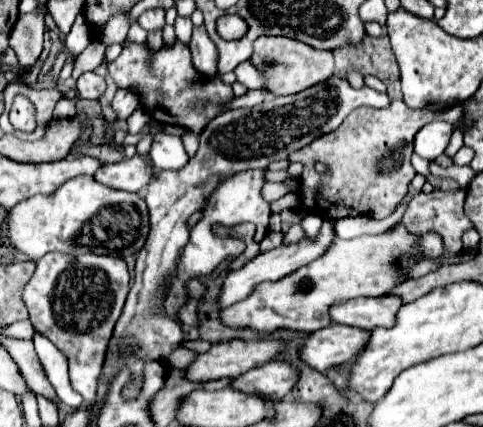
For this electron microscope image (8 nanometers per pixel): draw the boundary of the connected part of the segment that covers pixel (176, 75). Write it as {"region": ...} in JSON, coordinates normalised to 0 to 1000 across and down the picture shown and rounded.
{"region":[[[366,89],[358,103],[337,103],[325,122],[313,122],[304,98],[263,98],[255,103],[251,131],[222,145],[222,169],[246,206],[284,206],[292,253],[300,253],[321,286],[375,295],[404,314],[416,314],[487,230],[482,206],[458,187],[458,173],[420,178],[400,159],[391,108]]]}

